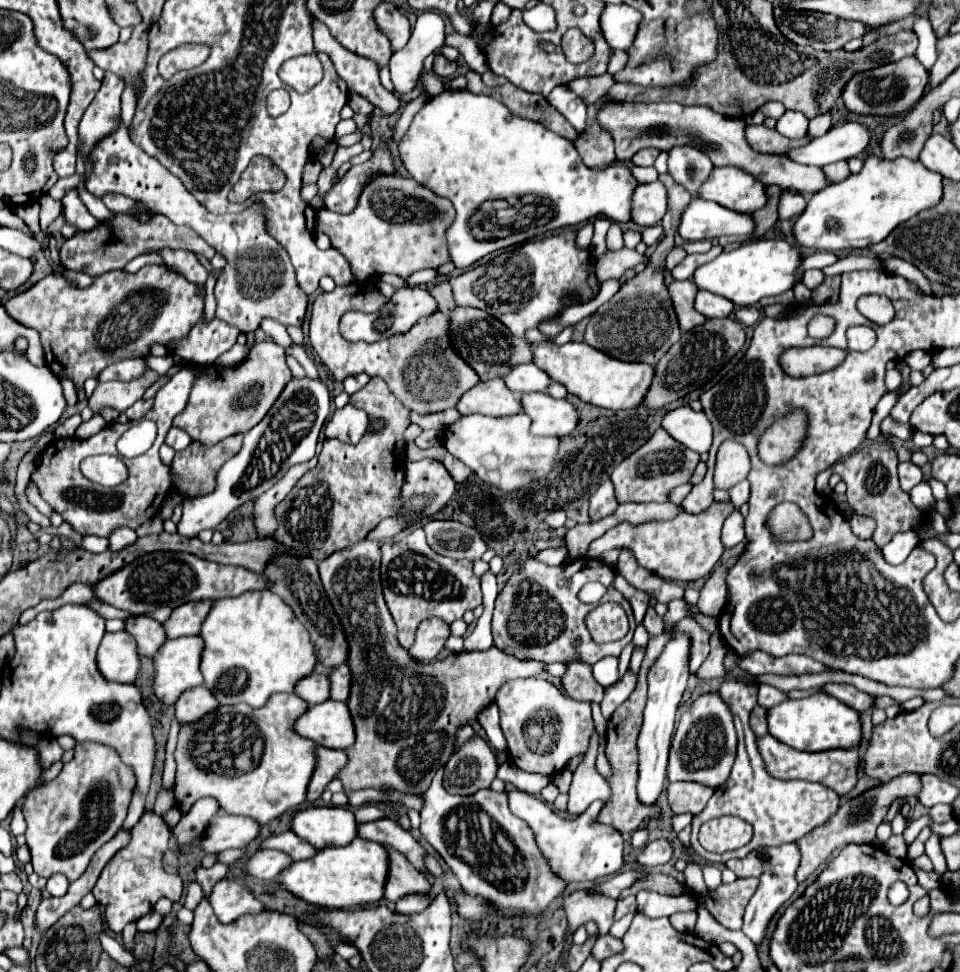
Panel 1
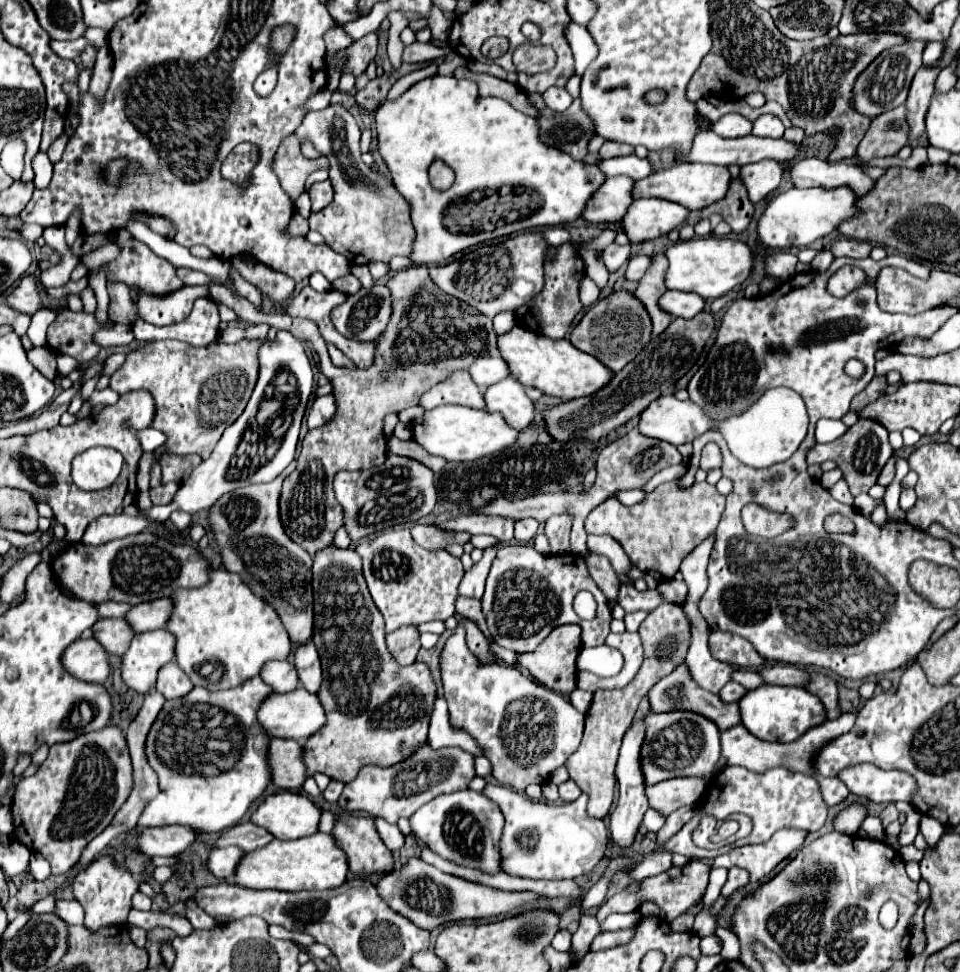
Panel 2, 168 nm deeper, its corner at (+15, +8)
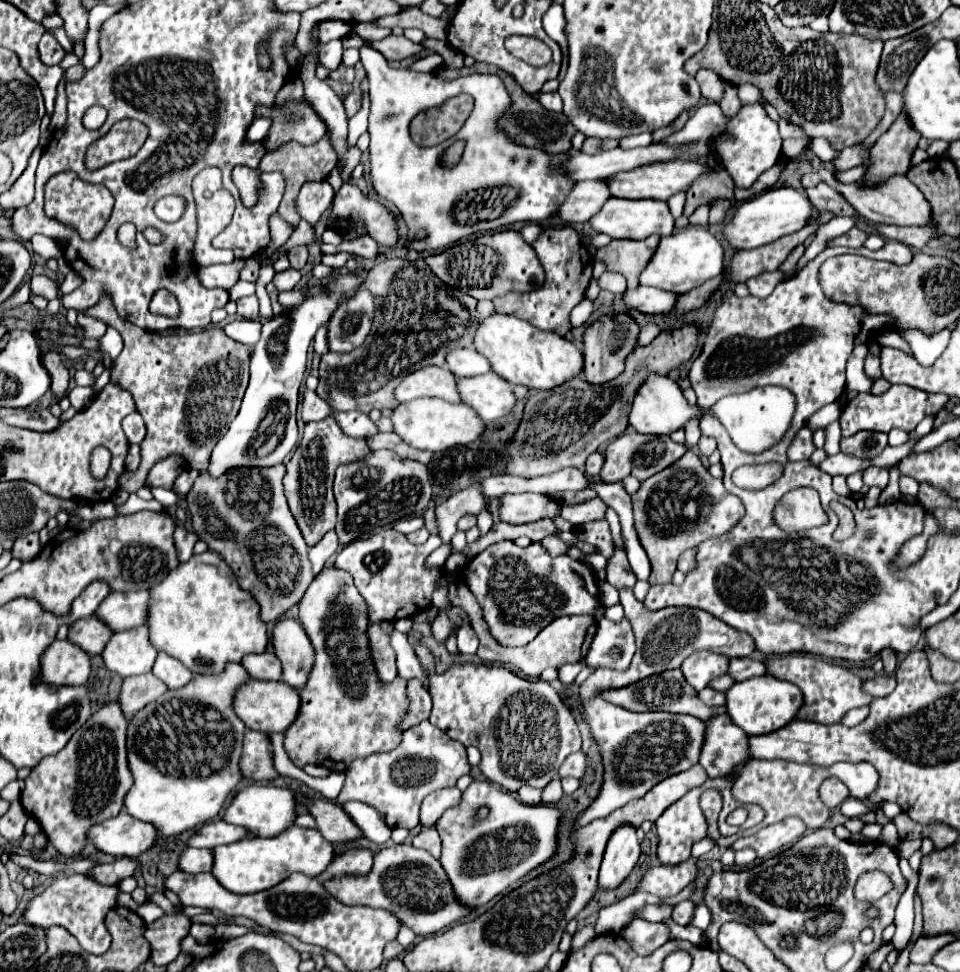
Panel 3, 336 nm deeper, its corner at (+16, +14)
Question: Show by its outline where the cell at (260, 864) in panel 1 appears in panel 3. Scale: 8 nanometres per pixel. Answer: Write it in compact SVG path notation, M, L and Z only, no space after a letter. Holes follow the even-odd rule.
M186 849L180 857L180 871L186 873L202 873L212 871L212 849Z

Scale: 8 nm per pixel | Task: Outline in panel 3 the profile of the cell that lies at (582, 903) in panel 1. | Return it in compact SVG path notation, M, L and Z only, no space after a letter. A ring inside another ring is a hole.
M394 845L374 857L374 865L364 877L340 877L326 883L326 889L342 903L370 905L396 913L416 935L432 935L450 923L472 913L472 907L458 901L444 867L428 851L412 845Z

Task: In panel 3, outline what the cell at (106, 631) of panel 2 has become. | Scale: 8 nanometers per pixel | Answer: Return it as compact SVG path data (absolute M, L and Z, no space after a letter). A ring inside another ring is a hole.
M86 617L86 619L78 619L76 625L70 627L68 639L80 645L86 653L96 655L106 647L112 635L114 631L104 621L100 621L98 617Z

